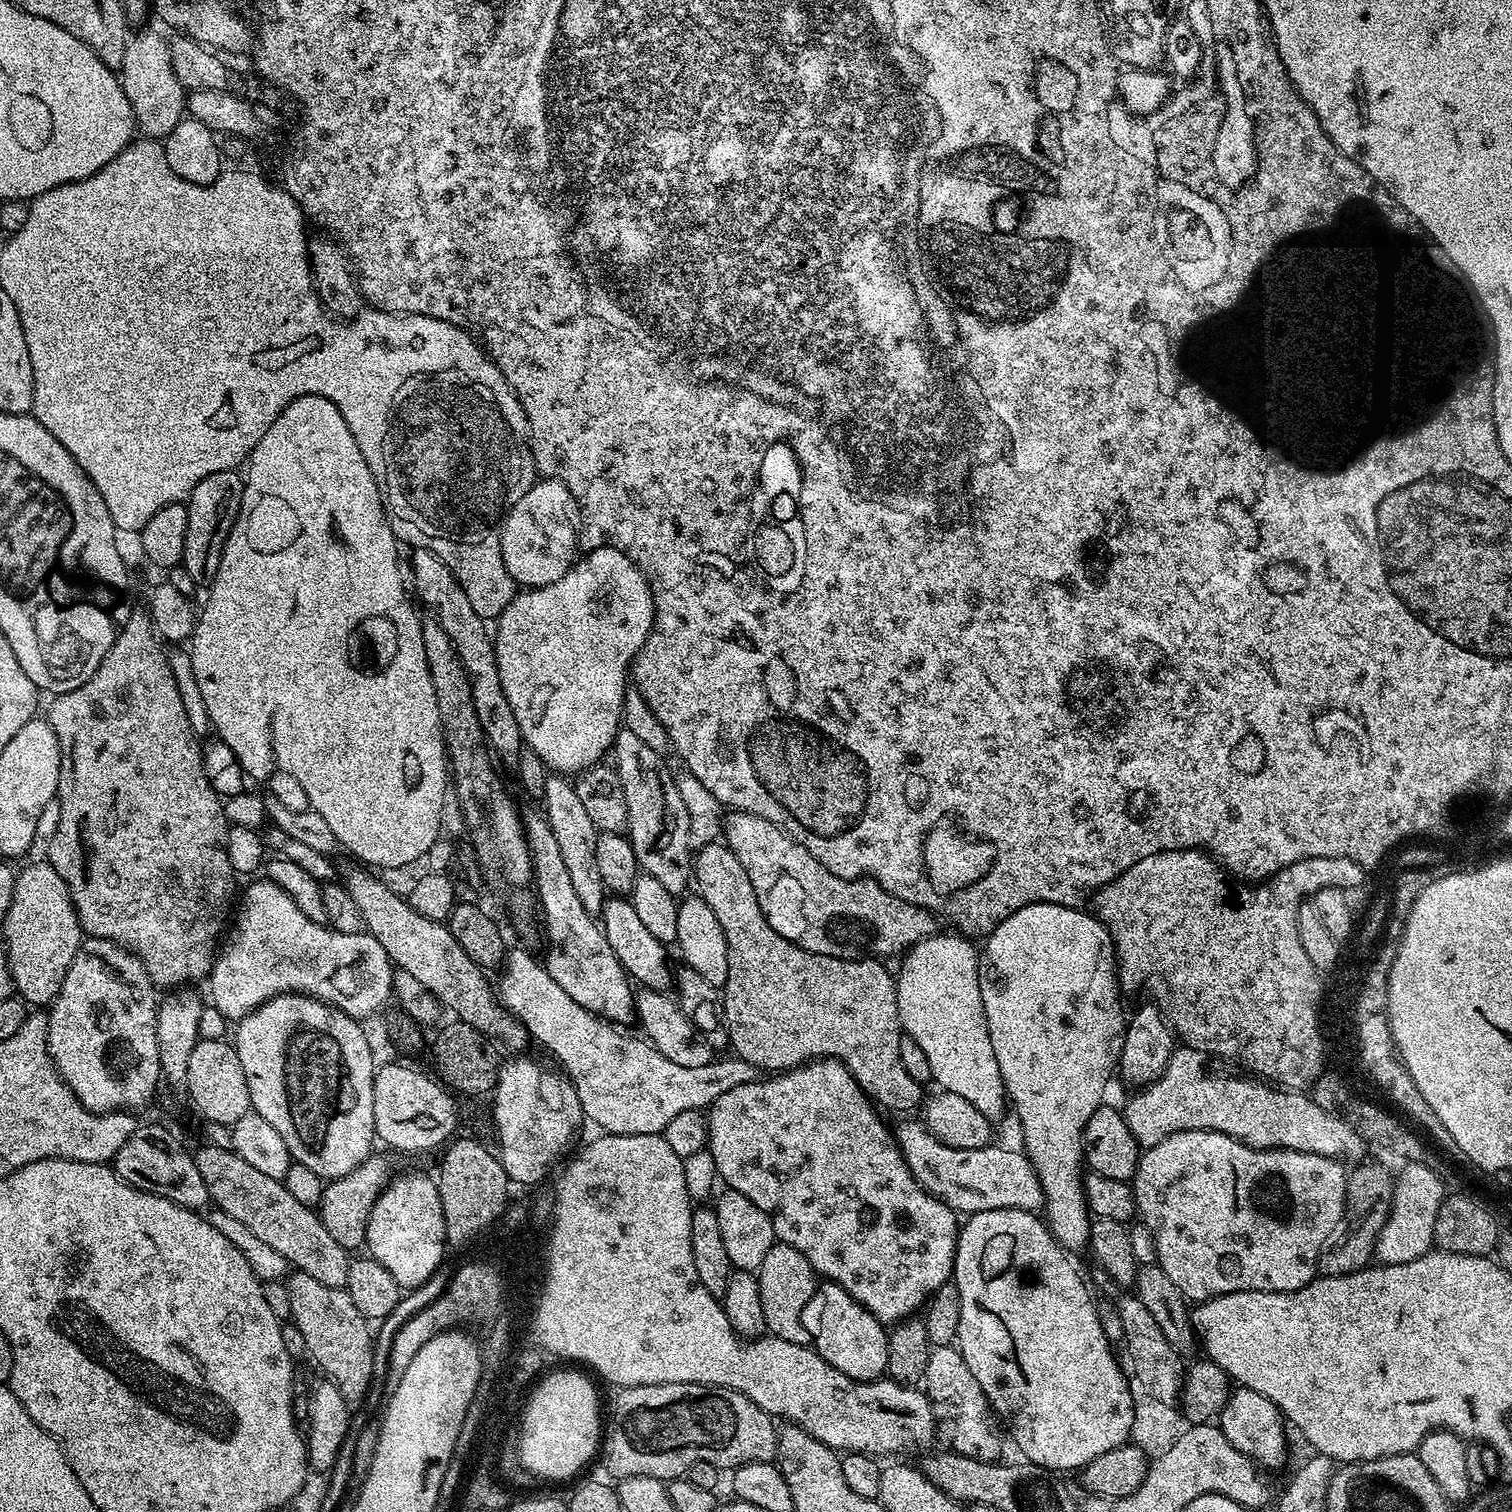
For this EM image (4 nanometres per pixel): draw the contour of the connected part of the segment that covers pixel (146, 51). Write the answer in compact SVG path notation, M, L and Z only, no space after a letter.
M156 32L133 35L126 46L118 75L122 90L132 107L137 129L145 137L163 141L186 116L186 89L180 85L178 78L174 78L168 40Z

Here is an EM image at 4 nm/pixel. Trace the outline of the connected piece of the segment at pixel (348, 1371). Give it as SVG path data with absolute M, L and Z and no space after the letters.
M293 1271L287 1277L290 1294L290 1320L302 1332L308 1347L307 1355L325 1372L327 1379L342 1394L349 1405L356 1403L368 1392L372 1384L374 1332L369 1321L354 1306L350 1294L342 1288L325 1286L310 1274Z

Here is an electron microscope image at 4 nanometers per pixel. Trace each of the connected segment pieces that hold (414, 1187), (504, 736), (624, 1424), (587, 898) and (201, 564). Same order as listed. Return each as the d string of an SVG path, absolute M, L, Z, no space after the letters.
M416 1172L399 1176L374 1202L368 1219L366 1249L371 1259L394 1274L394 1282L398 1282L401 1289L411 1290L422 1286L442 1268L448 1235L437 1181Z
M423 546L415 547L411 552L413 554L410 584L413 593L418 600L420 598L430 609L436 610L434 614L437 623L446 630L460 661L468 672L475 713L478 714L480 728L484 732L491 751L498 758L500 756L501 760L508 766L514 766L518 761L524 743L521 738L521 731L518 730L517 718L514 717L510 702L506 699L505 690L502 689L495 643L487 621L475 613L474 606L466 597L466 592L462 590L456 576L445 563L438 559L435 552L425 550Z
M647 1384L646 1386L634 1386L633 1388L620 1388L617 1396L612 1400L612 1413L607 1413L602 1424L602 1456L604 1452L604 1464L608 1472L616 1476L617 1481L625 1480L631 1476L645 1476L646 1478L658 1478L662 1481L679 1480L687 1473L694 1462L710 1462L721 1470L735 1469L737 1464L749 1464L750 1462L772 1462L776 1460L776 1437L778 1428L773 1417L763 1412L750 1398L746 1398L741 1392L735 1392L729 1388L714 1388L710 1384Z
M564 774L545 775L542 803L544 803L543 815L548 821L550 830L554 830L554 838L558 841L566 870L570 873L570 882L573 883L582 906L586 906L586 910L590 913L603 913L606 889L602 882L602 874L598 874L598 858L596 857L598 833L593 819L590 818L585 805L578 798L575 783Z
M233 470L202 478L202 482L198 482L198 486L194 486L194 490L188 495L186 501L188 521L182 565L196 586L211 585L213 578L218 574L218 566L224 553L224 543L228 540L230 530L236 521L243 493L244 481L241 473Z

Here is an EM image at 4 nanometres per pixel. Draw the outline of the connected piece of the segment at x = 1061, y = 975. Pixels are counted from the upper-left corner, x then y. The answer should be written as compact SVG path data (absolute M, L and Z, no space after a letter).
M1027 904L1022 910L1010 914L995 930L988 933L980 952L980 969L978 970L978 986L982 990L982 1006L986 1014L986 1026L990 1030L990 1046L994 1046L994 1058L998 1058L998 1070L1004 1079L1004 1090L1010 1101L1010 1108L1016 1111L1020 1119L1020 1132L1024 1135L1023 1151L1032 1169L1038 1174L1038 1182L1044 1191L1043 1215L1046 1217L1048 1229L1052 1236L1069 1253L1076 1254L1079 1248L1089 1247L1088 1235L1092 1229L1093 1217L1088 1211L1088 1203L1084 1197L1084 1131L1086 1122L1090 1122L1090 1114L1105 1103L1104 1087L1108 1084L1112 1072L1117 1071L1124 1045L1126 1012L1120 1005L1122 989L1116 966L1116 947L1112 945L1112 936L1103 922L1096 919L1091 911L1079 912L1081 909L1067 904Z

